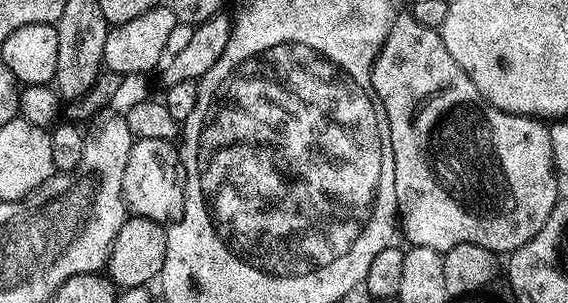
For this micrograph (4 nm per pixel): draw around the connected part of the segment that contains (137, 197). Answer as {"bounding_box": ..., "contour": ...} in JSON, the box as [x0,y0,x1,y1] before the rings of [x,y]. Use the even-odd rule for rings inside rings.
{"bounding_box":[123,138,185,225],"contour":[[[159,138],[134,140],[131,154],[127,158],[127,170],[123,170],[123,194],[125,195],[126,209],[132,215],[151,218],[164,225],[180,220],[185,205],[185,173],[178,145]]]}

